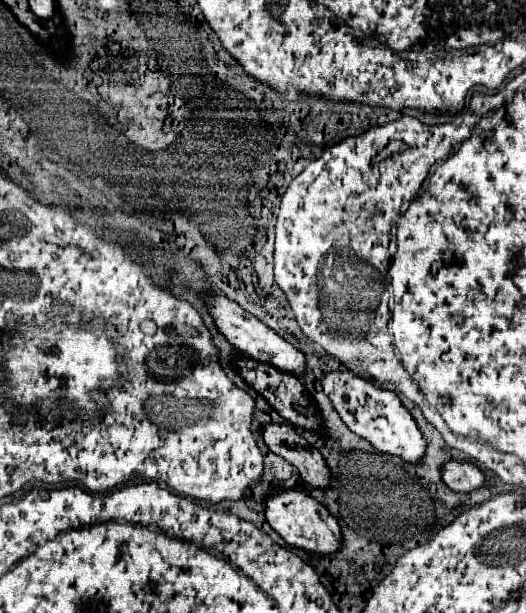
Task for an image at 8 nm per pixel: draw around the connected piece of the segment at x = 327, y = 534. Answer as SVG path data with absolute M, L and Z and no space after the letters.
M280 490L266 500L266 520L268 524L290 544L312 554L336 554L344 546L342 530L338 520L320 502L298 490Z

